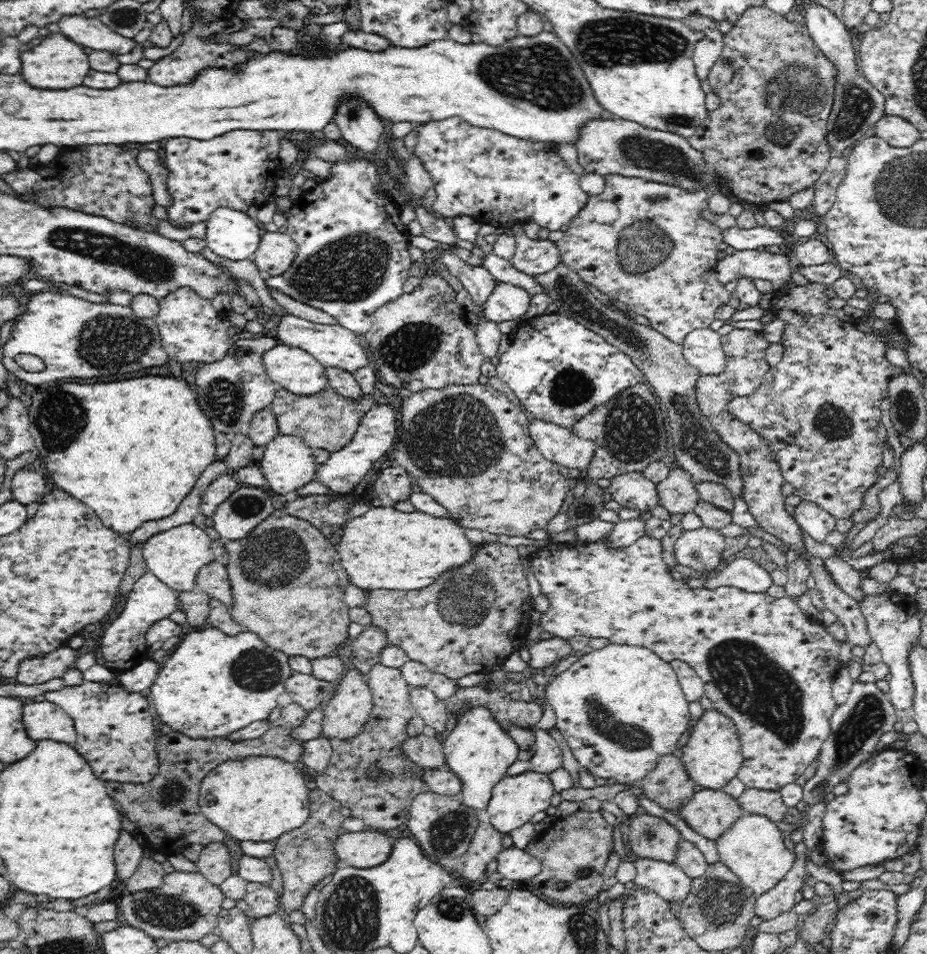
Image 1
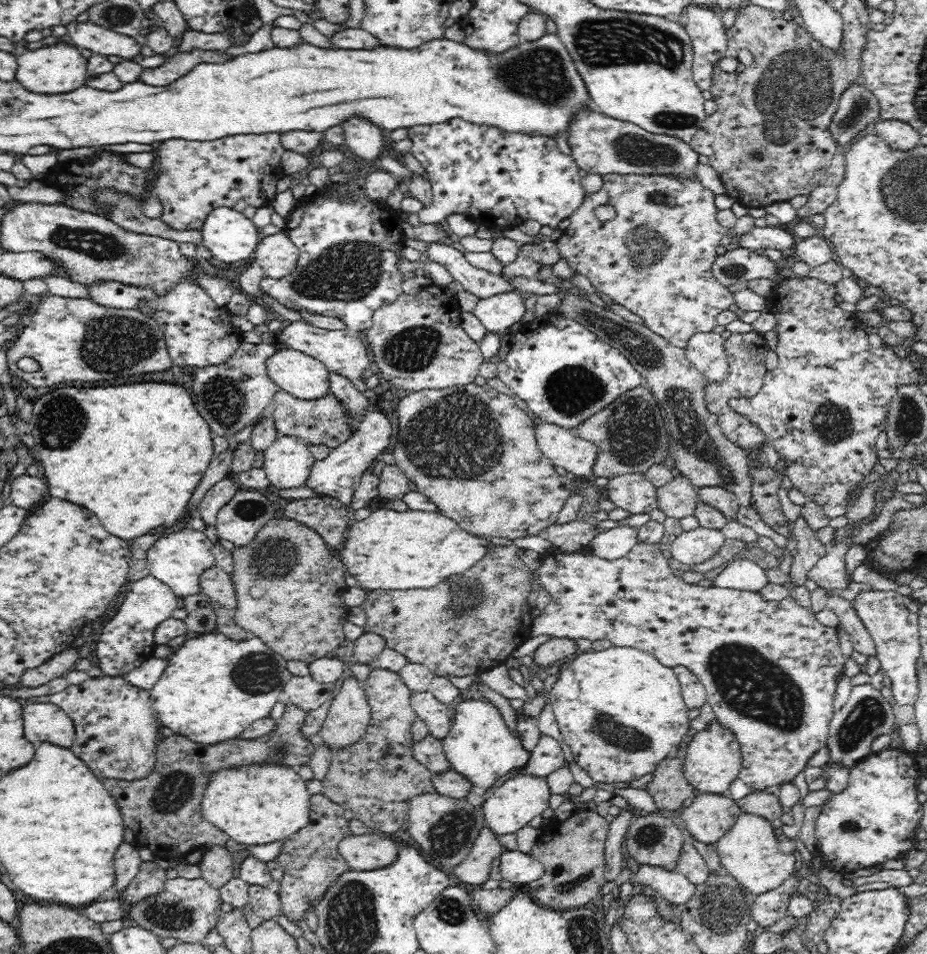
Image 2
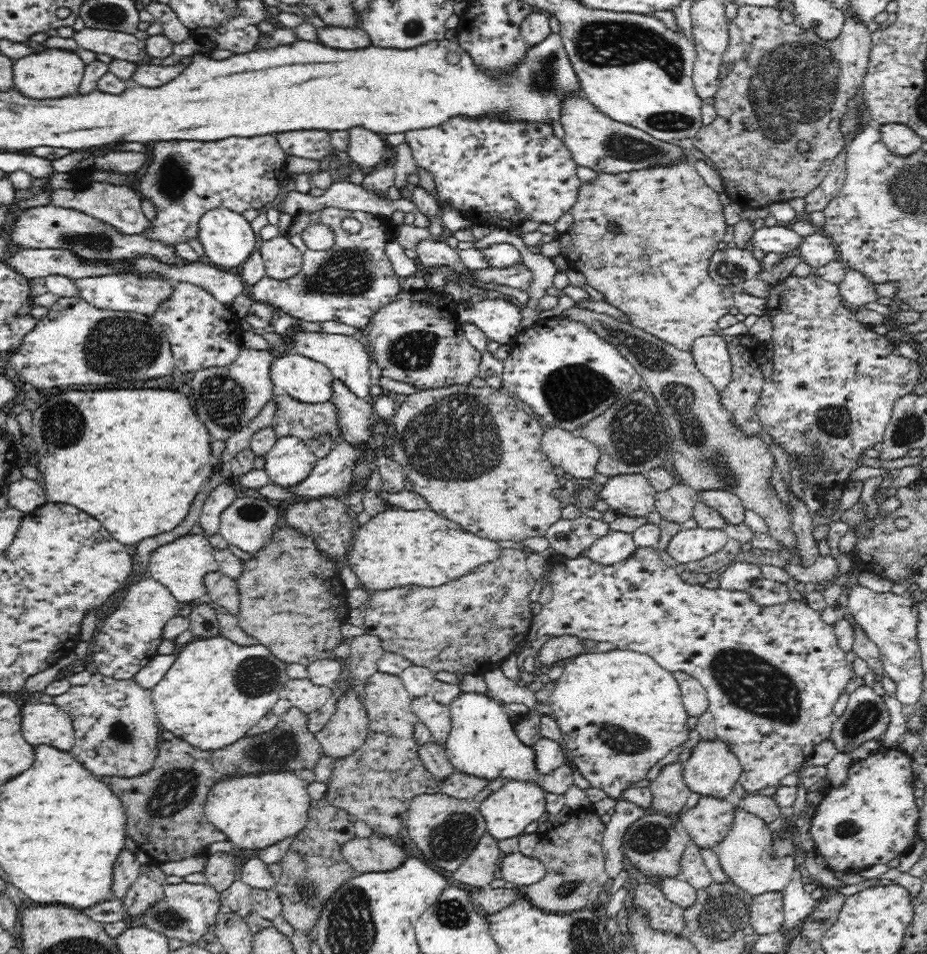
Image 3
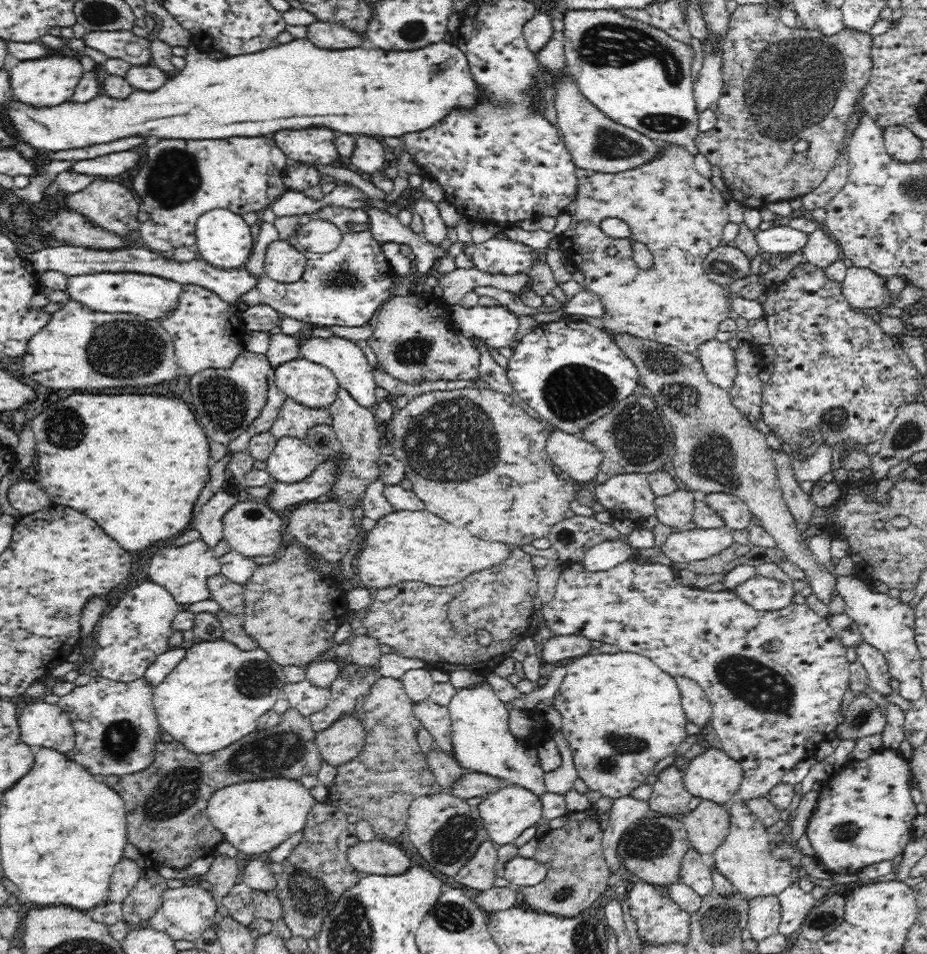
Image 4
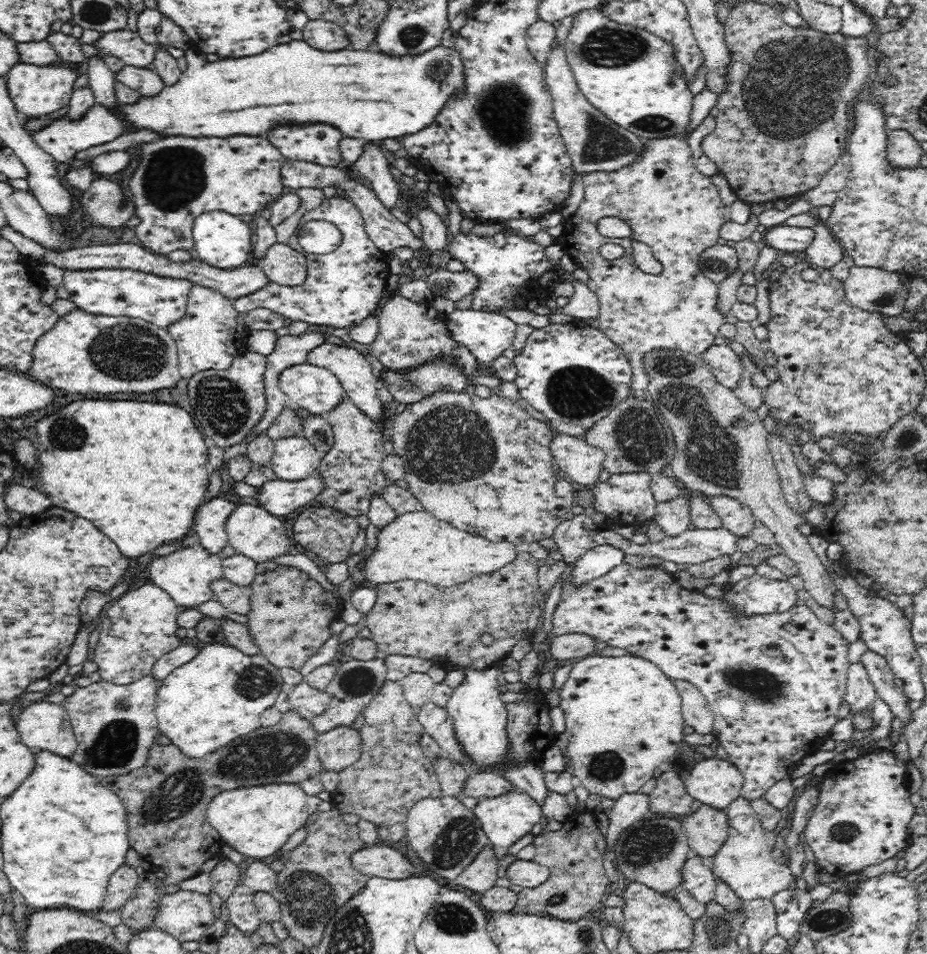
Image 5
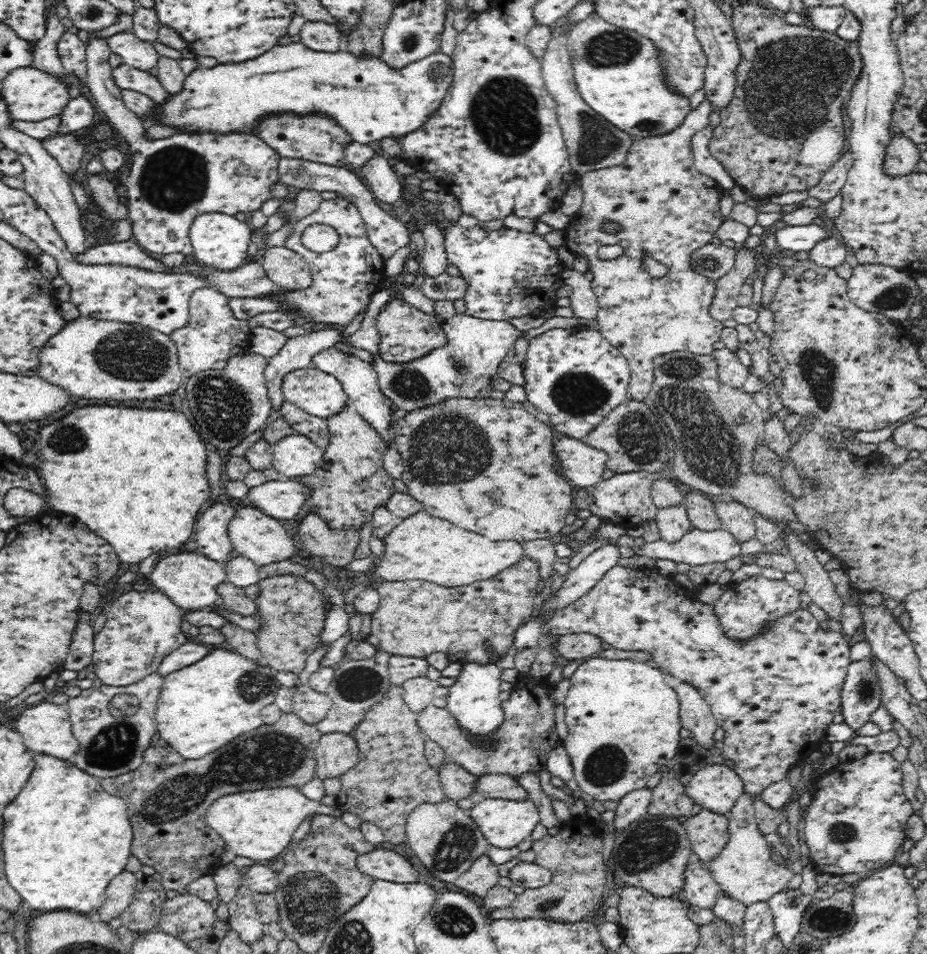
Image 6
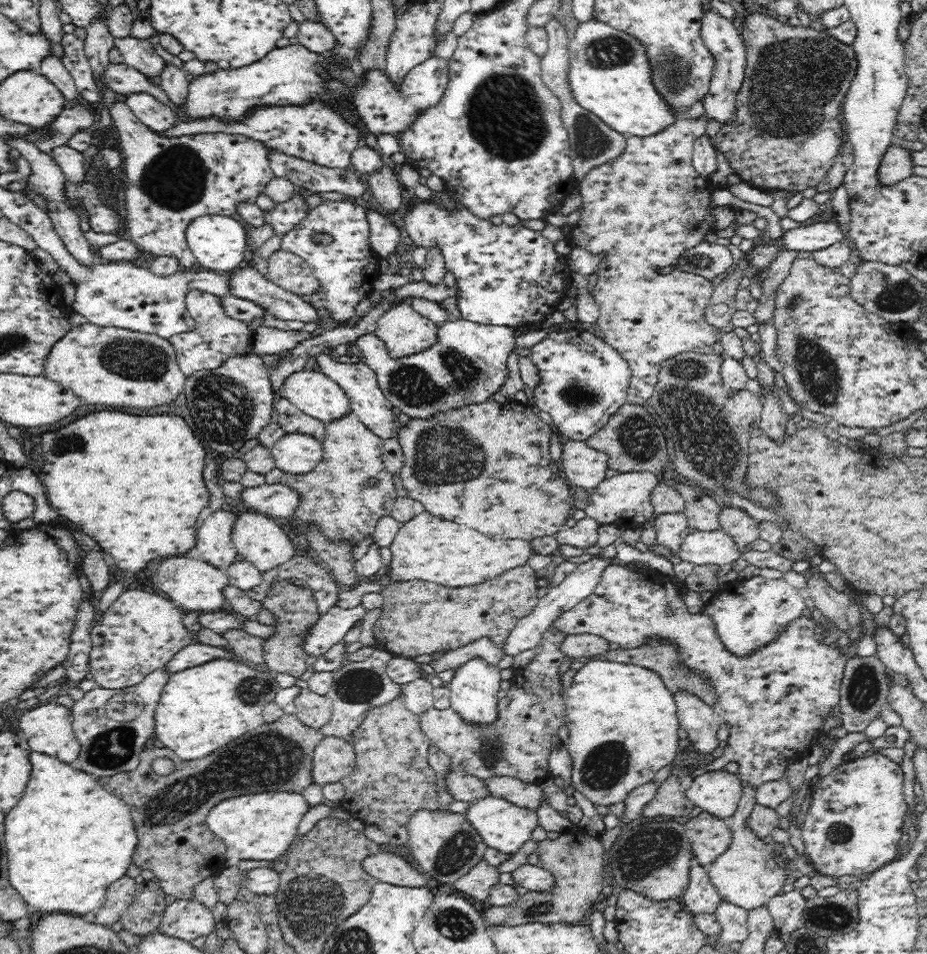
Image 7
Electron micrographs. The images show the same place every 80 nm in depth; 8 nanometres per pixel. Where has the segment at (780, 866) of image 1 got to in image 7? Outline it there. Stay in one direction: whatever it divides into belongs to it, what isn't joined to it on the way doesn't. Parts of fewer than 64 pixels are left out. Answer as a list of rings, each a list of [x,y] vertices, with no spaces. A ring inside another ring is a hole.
[[[745,780],[742,782],[742,796],[739,807],[730,817],[729,828],[733,837],[728,850],[721,854],[707,869],[712,885],[716,888],[722,902],[728,902],[744,908],[747,912],[768,906],[770,900],[782,892],[785,883],[788,882],[788,873],[782,867],[776,866],[774,858],[770,856],[769,845],[756,837],[752,829],[746,826],[748,814],[756,805],[755,789]]]

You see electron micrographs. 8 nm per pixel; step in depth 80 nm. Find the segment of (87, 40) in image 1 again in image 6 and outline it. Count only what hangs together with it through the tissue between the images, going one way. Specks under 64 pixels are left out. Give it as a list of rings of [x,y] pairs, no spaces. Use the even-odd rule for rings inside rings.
[[[132,31],[121,32],[107,38],[112,52],[118,54],[126,65],[143,72],[154,73],[160,60],[150,42],[140,40]]]

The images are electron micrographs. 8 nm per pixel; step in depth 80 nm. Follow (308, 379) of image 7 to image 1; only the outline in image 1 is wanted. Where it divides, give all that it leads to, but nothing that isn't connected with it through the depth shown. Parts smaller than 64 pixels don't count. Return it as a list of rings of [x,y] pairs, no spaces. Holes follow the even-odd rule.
[[[278,343],[263,355],[263,368],[278,388],[312,396],[328,387],[325,366],[308,352]]]

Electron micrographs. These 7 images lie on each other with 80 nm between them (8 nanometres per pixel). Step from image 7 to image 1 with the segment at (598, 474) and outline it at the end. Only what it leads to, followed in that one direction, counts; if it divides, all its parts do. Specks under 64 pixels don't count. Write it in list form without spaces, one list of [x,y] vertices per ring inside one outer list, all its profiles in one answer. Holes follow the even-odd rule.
[[[531,418],[530,437],[545,459],[569,470],[576,469],[584,477],[596,451],[596,444],[579,438],[569,428]]]

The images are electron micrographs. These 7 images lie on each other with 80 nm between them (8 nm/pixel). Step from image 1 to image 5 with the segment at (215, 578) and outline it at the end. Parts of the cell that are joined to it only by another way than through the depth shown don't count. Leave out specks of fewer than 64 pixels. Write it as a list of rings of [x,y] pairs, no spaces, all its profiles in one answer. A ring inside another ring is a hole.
[[[226,579],[212,582],[215,599],[230,612],[247,615],[251,609],[251,588],[238,586]]]

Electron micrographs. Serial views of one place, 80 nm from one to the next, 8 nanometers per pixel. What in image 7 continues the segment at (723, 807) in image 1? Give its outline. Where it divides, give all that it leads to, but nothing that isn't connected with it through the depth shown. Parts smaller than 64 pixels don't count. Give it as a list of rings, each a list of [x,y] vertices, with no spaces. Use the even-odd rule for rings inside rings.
[[[702,811],[683,824],[692,847],[693,856],[699,864],[708,867],[728,850],[732,842],[729,821]]]

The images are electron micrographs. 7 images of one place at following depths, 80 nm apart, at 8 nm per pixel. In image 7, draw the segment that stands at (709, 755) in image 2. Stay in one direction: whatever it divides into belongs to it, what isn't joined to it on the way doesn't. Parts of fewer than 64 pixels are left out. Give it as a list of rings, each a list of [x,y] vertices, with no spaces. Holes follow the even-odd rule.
[[[723,768],[706,772],[689,782],[685,793],[695,806],[712,816],[730,820],[742,796],[742,782],[738,774],[731,774]]]

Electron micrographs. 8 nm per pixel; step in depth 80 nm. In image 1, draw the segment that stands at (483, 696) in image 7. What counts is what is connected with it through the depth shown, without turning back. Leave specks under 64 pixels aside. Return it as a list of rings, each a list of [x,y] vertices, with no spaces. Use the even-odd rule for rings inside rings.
[[[483,704],[466,708],[457,718],[456,725],[442,741],[446,768],[462,781],[460,801],[473,809],[486,809],[492,788],[506,776],[506,770],[522,753],[518,744]]]

